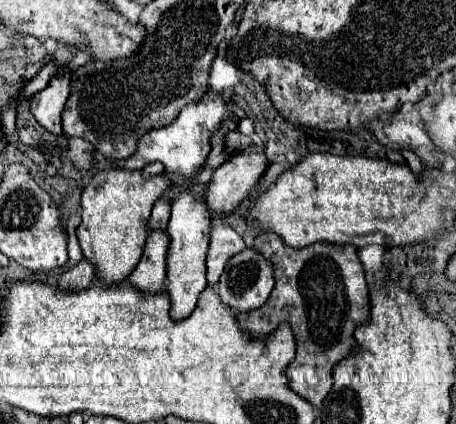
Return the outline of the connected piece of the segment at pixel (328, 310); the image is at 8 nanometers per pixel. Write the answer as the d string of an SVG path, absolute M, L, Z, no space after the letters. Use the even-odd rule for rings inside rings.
M274 234L258 236L254 240L254 246L260 248L264 256L268 256L268 260L274 262L276 286L264 306L252 312L240 312L238 322L248 334L256 334L258 338L264 334L270 334L280 322L288 322L292 326L292 332L298 344L298 354L286 370L290 378L290 388L316 406L326 398L326 394L332 388L332 366L338 360L346 358L352 352L352 344L356 344L352 338L354 328L368 318L368 286L366 286L362 264L356 256L356 248L350 244L340 246L340 244L330 244L330 242L318 242L306 248L292 248L280 242L280 238Z

